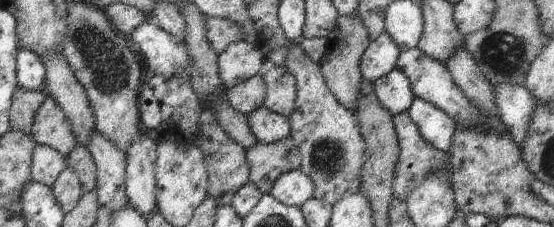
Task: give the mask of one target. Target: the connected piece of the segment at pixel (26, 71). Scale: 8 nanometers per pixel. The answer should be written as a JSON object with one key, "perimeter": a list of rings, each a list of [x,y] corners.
{"perimeter":[[[19,48],[16,54],[16,79],[25,90],[43,89],[46,79],[45,65],[29,49]]]}

